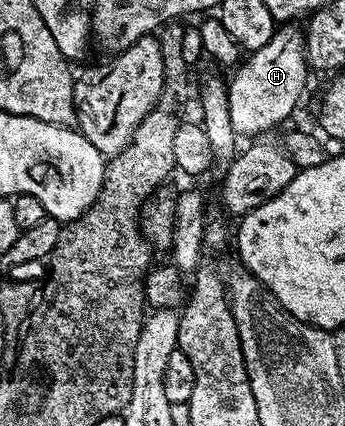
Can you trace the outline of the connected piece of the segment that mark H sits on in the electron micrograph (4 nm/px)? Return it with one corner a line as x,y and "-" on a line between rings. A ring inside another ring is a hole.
294,25
279,26
268,45
249,52
247,59
228,79
229,117
237,136
256,137
286,120
302,97
308,72
303,32
299,28
297,31

